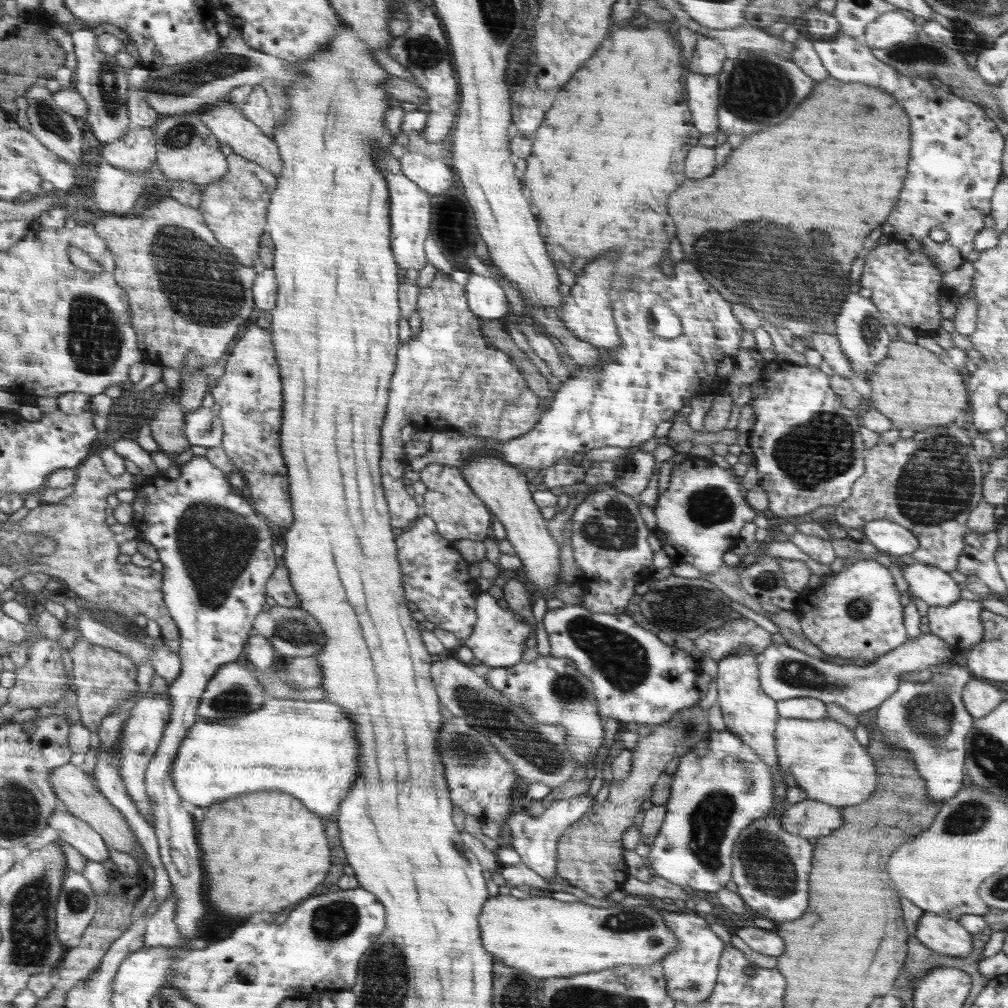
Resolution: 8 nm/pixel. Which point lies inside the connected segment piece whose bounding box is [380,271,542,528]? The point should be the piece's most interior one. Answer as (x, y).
(450, 367)

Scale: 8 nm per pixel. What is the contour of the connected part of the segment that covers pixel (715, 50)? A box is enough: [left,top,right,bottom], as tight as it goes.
[690,37,728,75]

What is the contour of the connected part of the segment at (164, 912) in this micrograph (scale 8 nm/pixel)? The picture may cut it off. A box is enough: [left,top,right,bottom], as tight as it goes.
[145,892,210,951]

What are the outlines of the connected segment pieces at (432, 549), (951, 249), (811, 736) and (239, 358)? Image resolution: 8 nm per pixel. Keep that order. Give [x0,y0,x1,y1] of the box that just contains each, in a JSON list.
[[399,515,478,641],[812,32,1007,272],[775,717,878,807],[210,323,294,528]]

